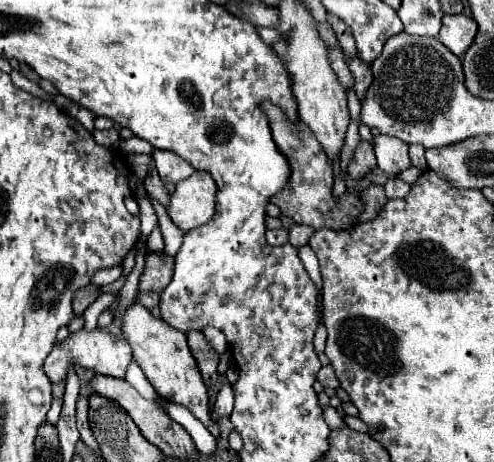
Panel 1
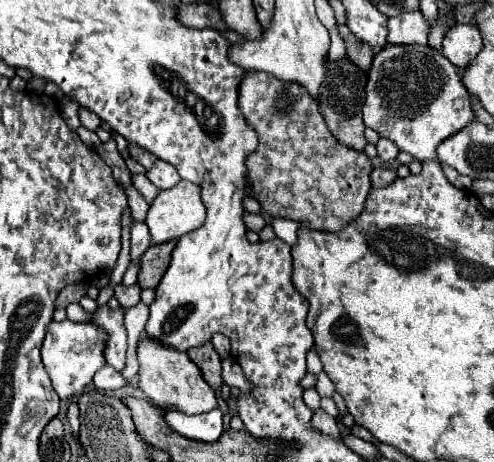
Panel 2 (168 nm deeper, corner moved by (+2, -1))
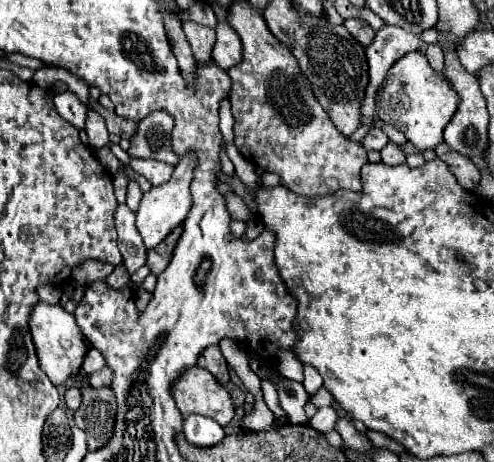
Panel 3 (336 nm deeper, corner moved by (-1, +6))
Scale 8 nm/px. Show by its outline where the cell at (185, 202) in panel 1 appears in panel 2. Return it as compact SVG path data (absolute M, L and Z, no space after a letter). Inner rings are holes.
M180 180L170 190L162 190L154 198L154 202L150 204L150 210L148 210L148 216L146 216L146 224L150 228L154 244L178 240L180 236L200 228L204 224L204 220L206 220L206 208L204 208L204 202L200 200L200 186L186 182L186 180Z

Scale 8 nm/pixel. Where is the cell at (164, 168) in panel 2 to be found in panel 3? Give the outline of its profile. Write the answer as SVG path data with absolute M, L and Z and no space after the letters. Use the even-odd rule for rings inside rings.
M129 157L129 167L145 177L151 185L163 185L169 181L171 173L173 173L173 167L167 165L167 163L161 163L161 161L155 161L155 159L135 159L135 157Z

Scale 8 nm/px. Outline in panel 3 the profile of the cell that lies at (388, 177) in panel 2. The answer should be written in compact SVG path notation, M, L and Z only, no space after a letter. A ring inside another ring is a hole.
M389 141L381 151L381 159L385 165L399 165L399 163L405 163L405 153L403 153L401 145Z

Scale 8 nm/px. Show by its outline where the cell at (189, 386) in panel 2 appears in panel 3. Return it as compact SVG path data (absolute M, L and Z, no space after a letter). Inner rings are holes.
M201 367L187 369L183 377L175 381L173 395L183 417L205 415L227 427L235 415L229 391Z

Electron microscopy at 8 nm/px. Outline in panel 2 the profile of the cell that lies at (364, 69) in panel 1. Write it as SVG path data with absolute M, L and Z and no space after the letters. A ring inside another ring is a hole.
M338 26L338 34L342 36L342 40L346 44L348 60L352 60L352 64L358 64L360 70L368 72L370 64L372 64L372 58L374 58L374 50L368 44L360 42L346 26Z

